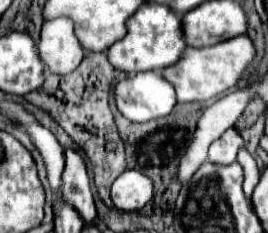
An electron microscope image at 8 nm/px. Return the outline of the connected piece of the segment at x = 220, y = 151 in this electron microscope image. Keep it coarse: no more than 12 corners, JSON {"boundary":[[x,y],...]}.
{"boundary":[[229,128],[209,146],[209,162],[237,162],[247,142]]}

